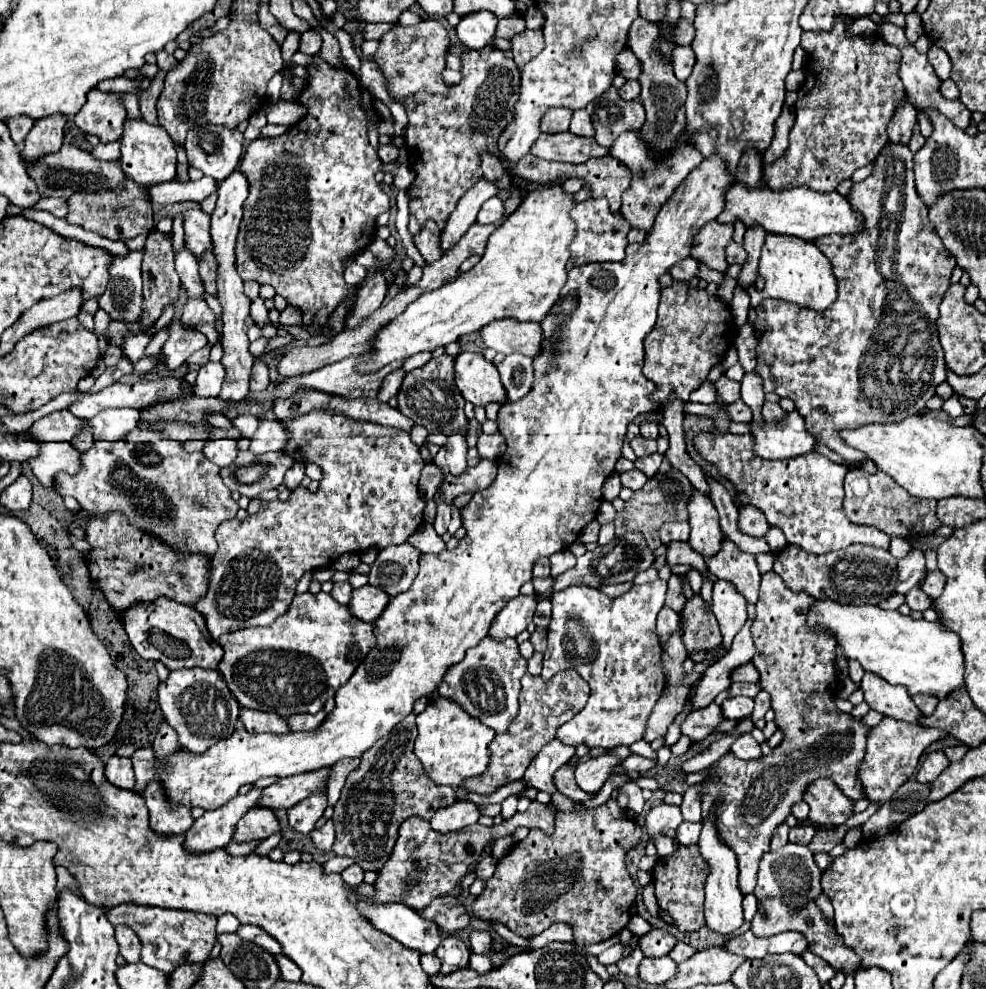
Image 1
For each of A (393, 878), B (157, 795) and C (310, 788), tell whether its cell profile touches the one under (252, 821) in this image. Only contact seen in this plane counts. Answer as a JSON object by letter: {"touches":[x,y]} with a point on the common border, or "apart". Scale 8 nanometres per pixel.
{"A":"apart","B":"apart","C":{"touches":[265,807]}}

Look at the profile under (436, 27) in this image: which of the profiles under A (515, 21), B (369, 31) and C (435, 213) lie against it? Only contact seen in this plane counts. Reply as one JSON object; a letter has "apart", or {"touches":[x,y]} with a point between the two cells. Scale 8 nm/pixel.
{"A":"apart","B":{"touches":[386,32]},"C":{"touches":[429,94]}}

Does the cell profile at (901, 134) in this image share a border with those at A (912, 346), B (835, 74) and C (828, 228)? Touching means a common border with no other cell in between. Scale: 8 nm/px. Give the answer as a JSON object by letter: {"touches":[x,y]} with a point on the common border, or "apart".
{"A":{"touches":[898,143]},"B":{"touches":[890,119]},"C":"apart"}

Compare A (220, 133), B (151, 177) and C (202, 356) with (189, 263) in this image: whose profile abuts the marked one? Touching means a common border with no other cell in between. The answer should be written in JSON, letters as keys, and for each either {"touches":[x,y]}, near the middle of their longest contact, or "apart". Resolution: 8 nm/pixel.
{"A":"apart","B":"apart","C":"apart"}

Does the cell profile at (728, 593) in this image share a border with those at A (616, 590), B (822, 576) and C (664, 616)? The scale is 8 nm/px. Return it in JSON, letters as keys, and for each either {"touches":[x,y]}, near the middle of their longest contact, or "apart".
{"A":"apart","B":"apart","C":"apart"}

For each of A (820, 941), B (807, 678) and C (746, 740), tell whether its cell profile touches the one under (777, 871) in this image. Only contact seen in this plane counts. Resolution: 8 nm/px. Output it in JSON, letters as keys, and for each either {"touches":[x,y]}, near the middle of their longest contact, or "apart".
{"A":{"touches":[787,903]},"B":{"touches":[758,870]},"C":"apart"}

